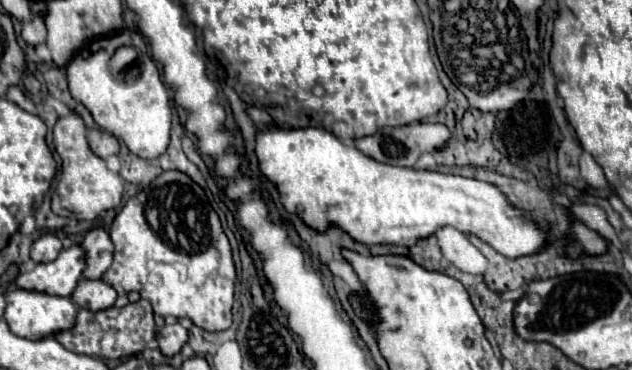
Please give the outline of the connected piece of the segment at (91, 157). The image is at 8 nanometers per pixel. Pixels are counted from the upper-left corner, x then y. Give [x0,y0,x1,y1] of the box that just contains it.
[51,112,123,220]

